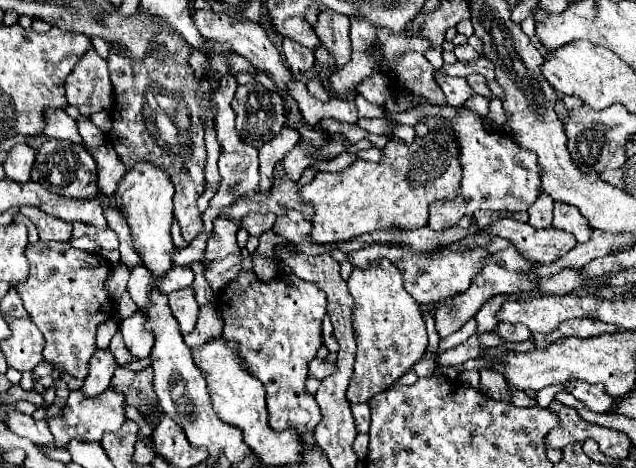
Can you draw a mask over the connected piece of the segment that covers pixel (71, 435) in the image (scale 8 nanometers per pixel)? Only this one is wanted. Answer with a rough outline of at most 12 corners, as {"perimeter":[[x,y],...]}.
{"perimeter":[[73,390],[47,420],[53,444],[99,442],[125,422],[125,396]]}

